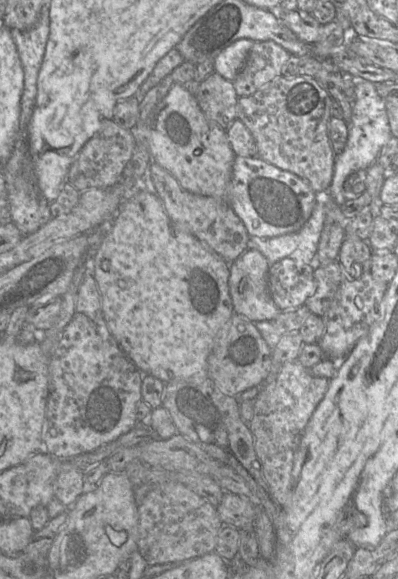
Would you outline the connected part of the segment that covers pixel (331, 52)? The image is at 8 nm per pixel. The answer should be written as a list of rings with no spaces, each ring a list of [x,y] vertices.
[[[337,20],[321,25],[321,36],[312,44],[313,54],[319,59],[348,54],[348,46],[356,36],[358,35],[352,27],[344,30]]]

